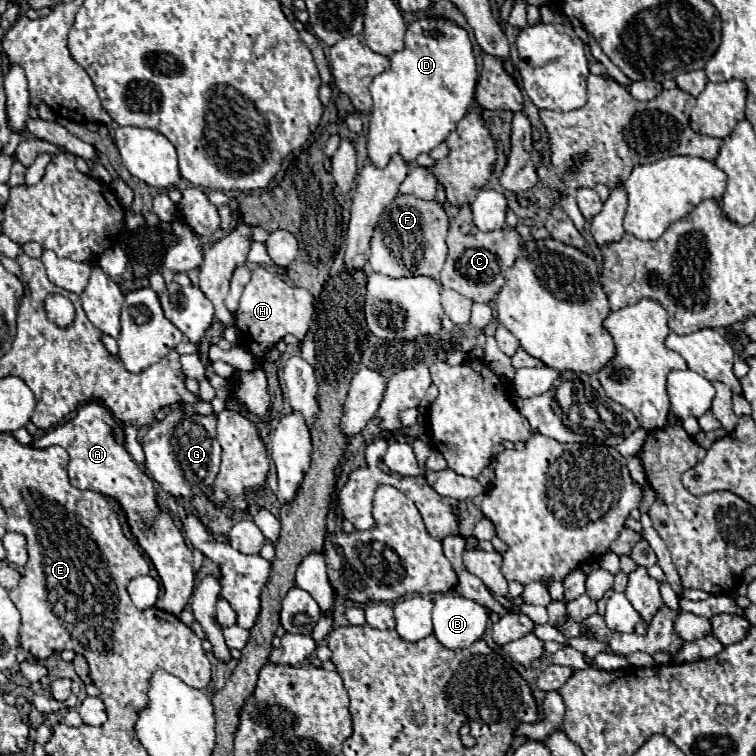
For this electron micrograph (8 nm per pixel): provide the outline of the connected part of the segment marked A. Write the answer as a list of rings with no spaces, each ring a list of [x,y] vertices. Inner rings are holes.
[[[88,402],[84,404],[76,418],[60,424],[58,428],[48,430],[44,436],[34,440],[36,448],[48,448],[48,446],[62,446],[72,460],[70,468],[70,482],[72,486],[80,490],[96,490],[104,496],[116,498],[120,506],[124,508],[128,516],[130,530],[134,532],[138,544],[146,552],[146,556],[152,560],[152,564],[158,570],[158,576],[164,586],[162,598],[156,602],[158,608],[180,616],[184,610],[188,598],[192,596],[194,590],[194,568],[192,568],[192,552],[184,542],[182,532],[174,526],[172,518],[164,512],[160,512],[156,504],[156,494],[154,494],[154,484],[146,476],[146,472],[130,458],[130,454],[124,450],[122,444],[118,444],[112,436],[116,422],[110,416],[110,412],[98,404],[98,402]]]

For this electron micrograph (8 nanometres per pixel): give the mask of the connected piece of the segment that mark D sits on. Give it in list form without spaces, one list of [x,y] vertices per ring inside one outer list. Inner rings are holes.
[[[420,18],[406,30],[404,50],[396,52],[390,58],[392,66],[378,74],[372,80],[370,94],[374,100],[372,114],[370,114],[370,128],[368,128],[368,140],[366,140],[366,152],[376,168],[384,168],[392,154],[400,154],[404,162],[412,164],[420,154],[430,152],[440,142],[446,140],[446,136],[456,128],[456,124],[464,118],[468,112],[472,100],[474,100],[474,88],[476,88],[476,60],[472,52],[470,38],[466,30],[454,26],[452,22],[444,18]]]

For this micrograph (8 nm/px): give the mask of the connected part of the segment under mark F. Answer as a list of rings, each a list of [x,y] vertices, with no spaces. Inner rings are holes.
[[[398,194],[382,212],[370,244],[370,268],[374,272],[400,276],[430,276],[438,282],[438,274],[446,260],[446,234],[450,220],[436,200],[422,200]]]

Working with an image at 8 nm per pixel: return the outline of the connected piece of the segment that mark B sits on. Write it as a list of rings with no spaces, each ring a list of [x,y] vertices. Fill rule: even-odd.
[[[456,592],[434,598],[434,636],[444,648],[468,648],[482,638],[488,626],[488,610]]]

